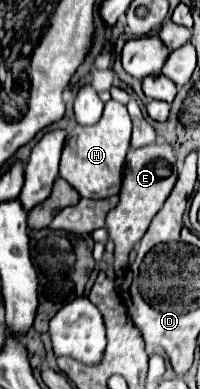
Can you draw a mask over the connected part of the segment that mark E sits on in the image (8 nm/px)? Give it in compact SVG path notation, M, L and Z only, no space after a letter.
M151 144L151 146L129 150L127 162L125 162L123 186L119 192L119 204L109 212L107 226L105 226L109 232L109 238L115 242L115 272L117 272L117 276L127 268L129 252L145 236L153 216L161 210L171 188L175 186L177 172L173 166L175 166L175 154L169 144Z

